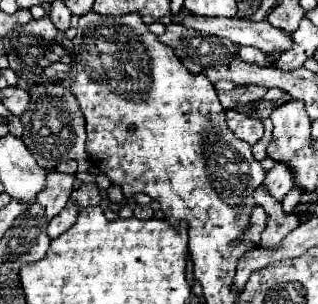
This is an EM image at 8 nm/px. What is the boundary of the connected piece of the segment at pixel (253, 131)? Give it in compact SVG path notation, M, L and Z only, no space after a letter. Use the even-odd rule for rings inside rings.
M233 111L229 117L231 119L227 119L227 125L243 141L247 141L247 143L253 145L253 143L257 143L263 137L263 123L259 123L255 119L249 119L247 115L241 115L237 111Z

